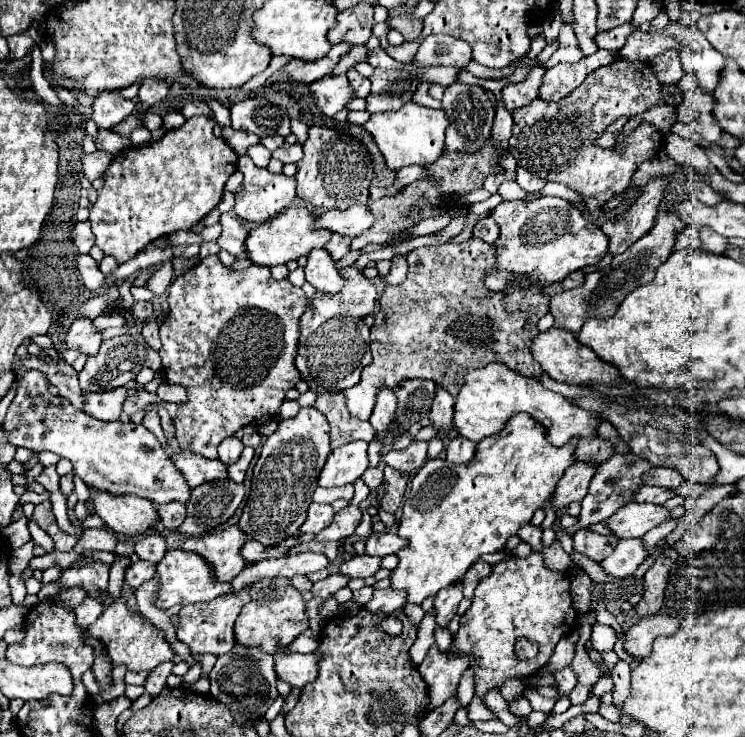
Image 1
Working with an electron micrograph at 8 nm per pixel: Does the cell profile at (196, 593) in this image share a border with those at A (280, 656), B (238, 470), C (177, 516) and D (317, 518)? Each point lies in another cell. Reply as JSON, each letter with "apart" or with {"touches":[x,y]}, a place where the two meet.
{"A":"apart","B":"apart","C":"apart","D":"apart"}

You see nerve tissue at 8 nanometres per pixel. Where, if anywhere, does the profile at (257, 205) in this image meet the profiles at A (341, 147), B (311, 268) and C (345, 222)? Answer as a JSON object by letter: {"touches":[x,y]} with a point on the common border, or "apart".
{"A":{"touches":[296,185]},"B":"apart","C":"apart"}

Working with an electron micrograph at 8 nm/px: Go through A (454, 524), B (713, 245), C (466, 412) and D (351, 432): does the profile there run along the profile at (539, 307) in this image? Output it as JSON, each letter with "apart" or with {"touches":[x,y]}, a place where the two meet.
{"A":"apart","B":"apart","C":{"touches":[490,363]},"D":{"touches":[349,412]}}

